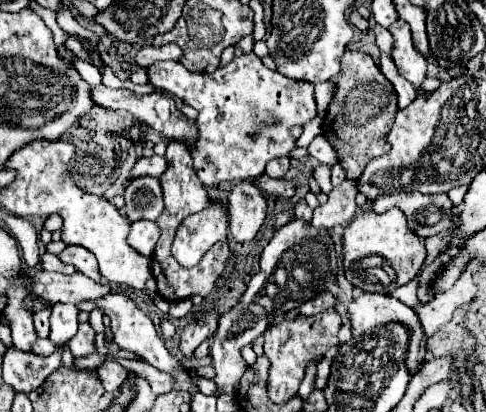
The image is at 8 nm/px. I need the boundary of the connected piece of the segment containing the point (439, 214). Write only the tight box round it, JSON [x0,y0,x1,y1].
[373,192,453,238]

